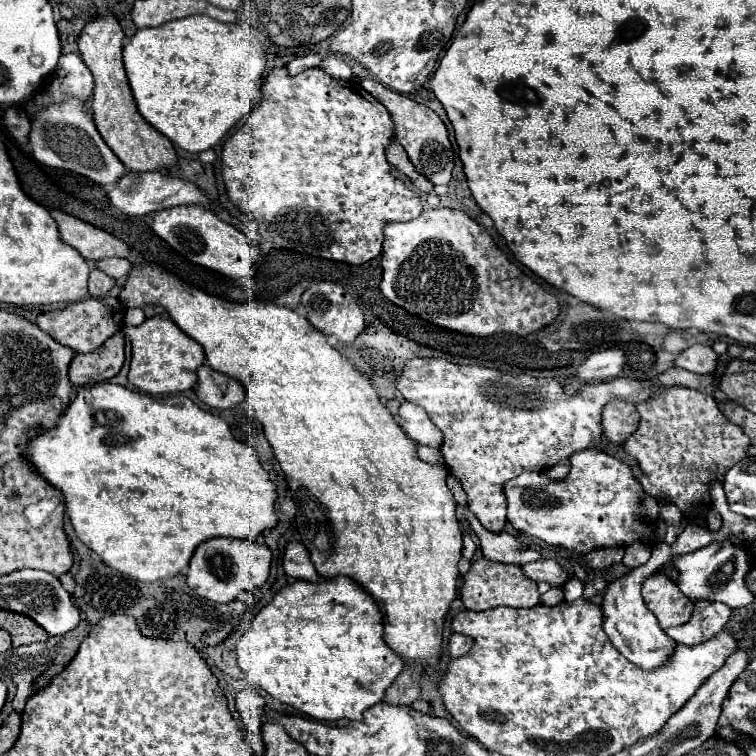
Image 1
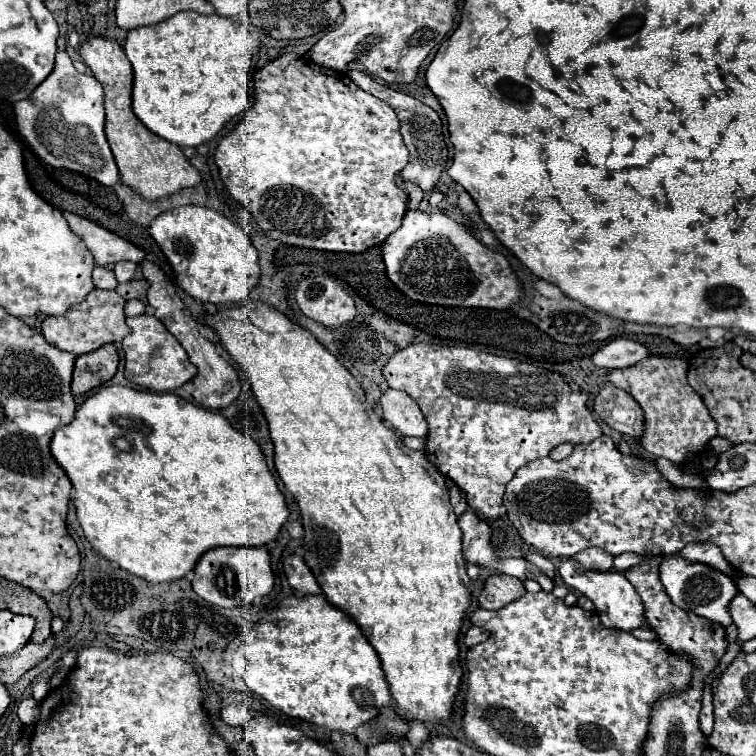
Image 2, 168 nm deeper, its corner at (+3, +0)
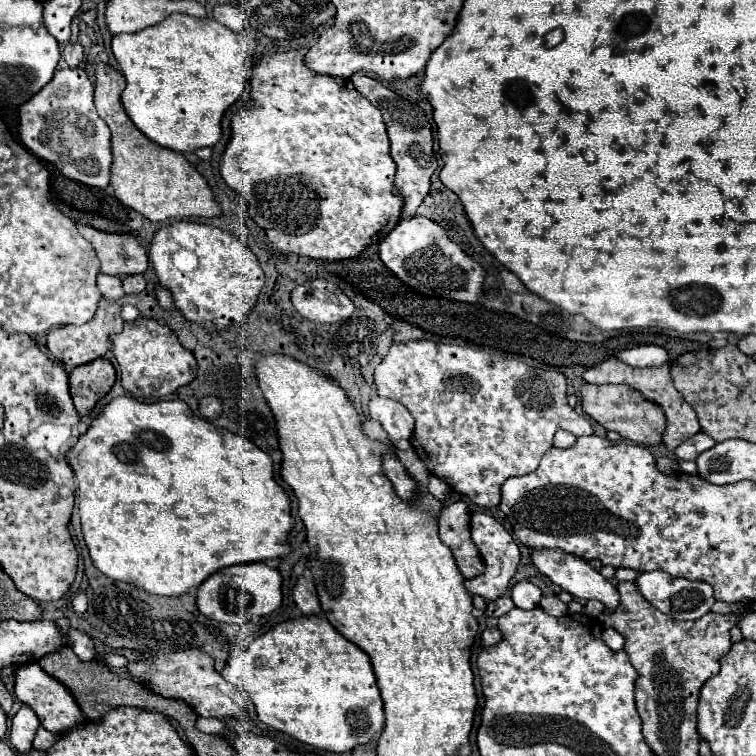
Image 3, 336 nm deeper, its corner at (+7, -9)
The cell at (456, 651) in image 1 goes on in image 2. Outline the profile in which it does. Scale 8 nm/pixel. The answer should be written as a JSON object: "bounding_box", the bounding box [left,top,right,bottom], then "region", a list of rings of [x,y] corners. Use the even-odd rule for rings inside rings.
{"bounding_box":[463,627,489,647],"region":[[[469,627],[469,631],[465,633],[465,639],[463,641],[465,641],[467,647],[473,647],[477,643],[487,641],[487,637],[489,637],[489,633],[485,629],[481,629],[481,627]]]}

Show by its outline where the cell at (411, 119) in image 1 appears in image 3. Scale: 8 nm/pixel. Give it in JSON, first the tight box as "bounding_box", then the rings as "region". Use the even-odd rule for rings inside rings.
{"bounding_box":[351,72,437,218],"region":[[[355,72],[351,76],[351,82],[355,84],[357,92],[365,96],[373,106],[377,106],[383,114],[383,122],[387,126],[387,134],[391,140],[391,158],[397,164],[395,172],[395,188],[403,196],[403,210],[401,218],[413,218],[417,208],[421,206],[423,198],[429,194],[429,178],[437,170],[437,158],[433,156],[433,134],[431,126],[423,114],[421,108],[411,104],[409,100],[395,94],[391,88],[383,86],[379,80],[369,78],[365,72]]]}

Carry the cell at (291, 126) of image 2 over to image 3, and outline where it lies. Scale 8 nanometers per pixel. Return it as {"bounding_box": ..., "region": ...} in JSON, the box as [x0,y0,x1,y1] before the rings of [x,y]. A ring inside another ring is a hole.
{"bounding_box":[221,48,401,262],"region":[[[307,48],[267,54],[253,68],[253,74],[251,74],[251,106],[241,108],[233,118],[235,134],[229,140],[229,144],[227,144],[227,148],[221,156],[221,176],[233,190],[237,190],[245,198],[251,218],[267,232],[269,242],[277,250],[293,252],[293,254],[299,254],[299,256],[325,260],[325,262],[351,260],[351,258],[359,256],[369,244],[381,242],[395,228],[395,224],[401,218],[401,198],[397,198],[395,192],[393,192],[395,162],[391,160],[391,154],[389,154],[389,138],[387,138],[387,130],[385,130],[381,112],[367,98],[363,98],[355,90],[351,80],[317,74],[311,68],[307,68],[305,62],[303,62],[305,54],[307,54]]]}

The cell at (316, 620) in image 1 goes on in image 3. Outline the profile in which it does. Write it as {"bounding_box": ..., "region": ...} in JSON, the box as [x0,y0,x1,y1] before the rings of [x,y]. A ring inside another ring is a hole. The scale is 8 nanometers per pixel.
{"bounding_box":[223,616,385,752],"region":[[[303,616],[277,624],[269,632],[255,638],[251,642],[251,648],[229,658],[223,676],[233,686],[243,688],[249,694],[263,724],[319,750],[351,752],[355,746],[373,742],[375,734],[385,726],[383,700],[379,696],[369,656],[345,636],[341,636],[325,620],[325,616]]]}

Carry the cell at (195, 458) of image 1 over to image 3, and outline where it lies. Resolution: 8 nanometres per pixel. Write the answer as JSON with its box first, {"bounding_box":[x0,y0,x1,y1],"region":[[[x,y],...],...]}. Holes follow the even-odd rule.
{"bounding_box":[67,396,291,624],"region":[[[121,396],[103,408],[67,458],[79,480],[83,536],[95,568],[105,576],[147,586],[145,592],[159,596],[181,596],[203,582],[197,592],[199,610],[225,624],[245,624],[281,606],[283,578],[279,570],[253,562],[291,552],[291,500],[273,478],[273,460],[251,440],[195,416],[179,398],[145,404]]]}

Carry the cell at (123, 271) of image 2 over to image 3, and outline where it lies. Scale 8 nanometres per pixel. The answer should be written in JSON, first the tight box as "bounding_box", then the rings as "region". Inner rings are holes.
{"bounding_box":[123,274,145,294],"region":[[[133,274],[133,276],[125,276],[123,278],[123,288],[127,294],[139,294],[145,290],[145,278],[141,274]]]}

